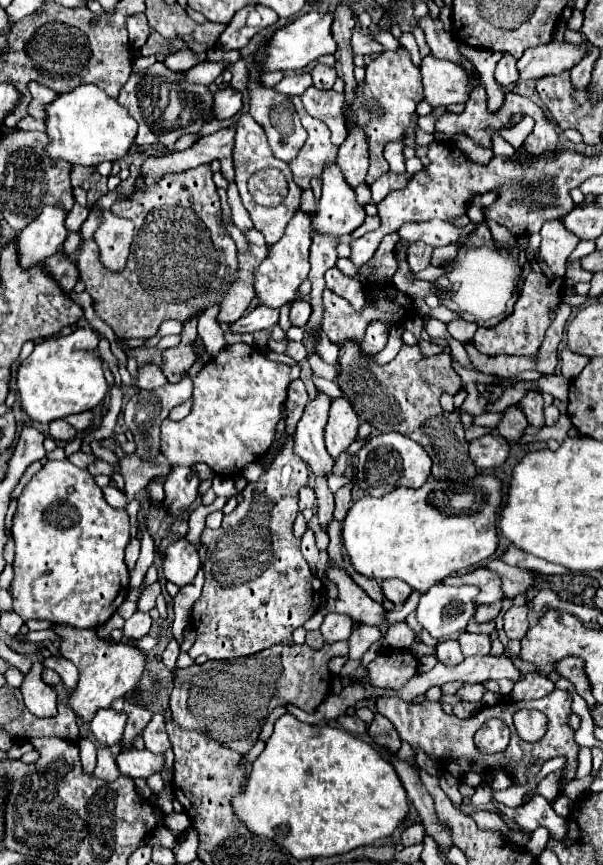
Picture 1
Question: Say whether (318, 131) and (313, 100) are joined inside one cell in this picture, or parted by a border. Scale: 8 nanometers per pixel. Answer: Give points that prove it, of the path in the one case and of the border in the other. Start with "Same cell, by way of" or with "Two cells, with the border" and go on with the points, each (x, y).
Two cells, with the border (300, 96), (307, 113), (327, 124), (327, 127), (331, 130), (331, 143), (334, 145), (334, 148), (338, 148)

